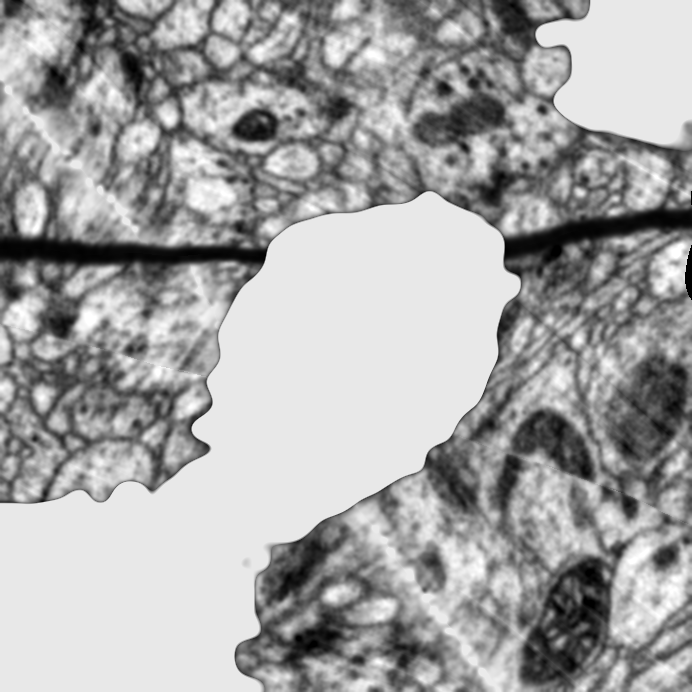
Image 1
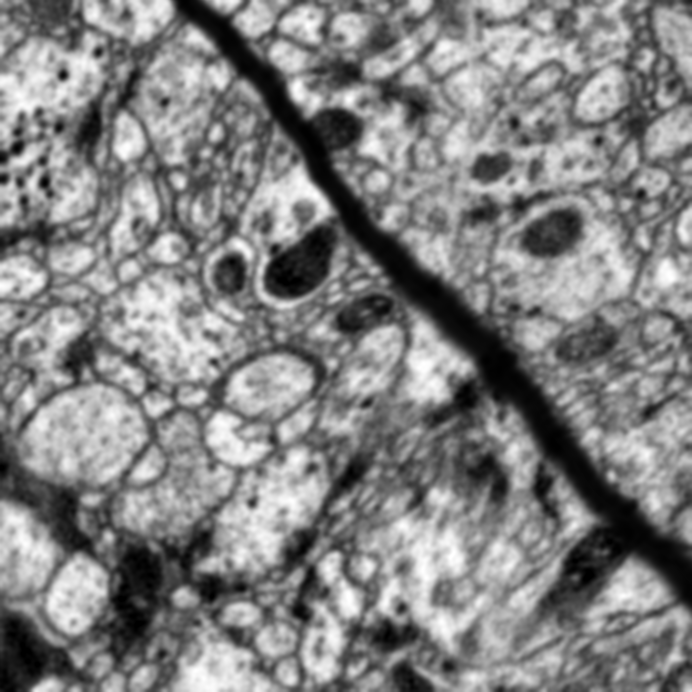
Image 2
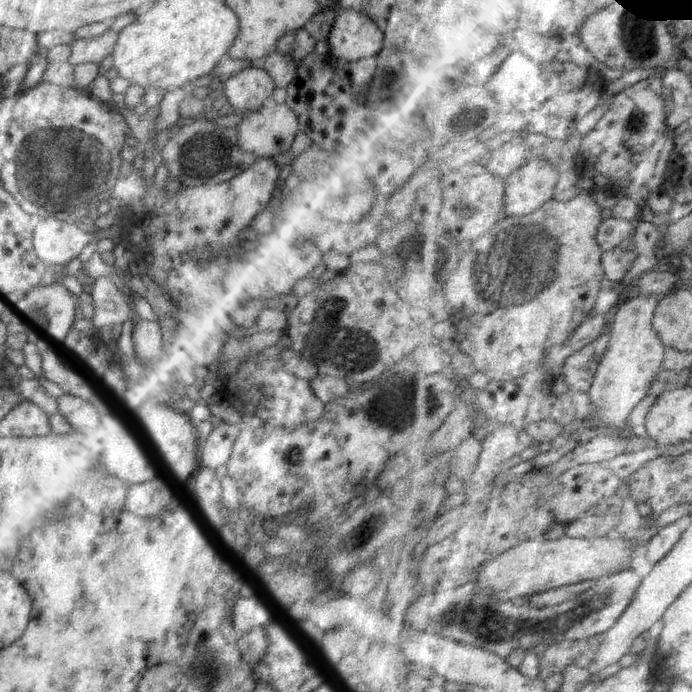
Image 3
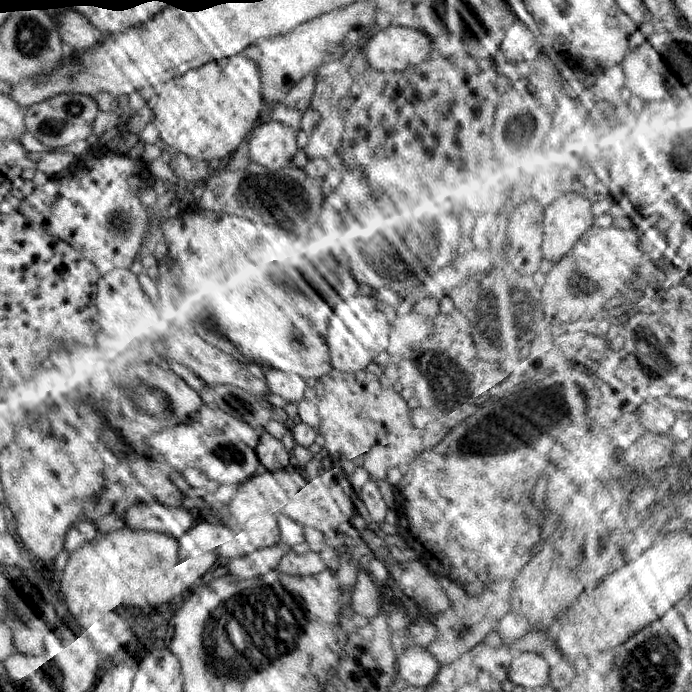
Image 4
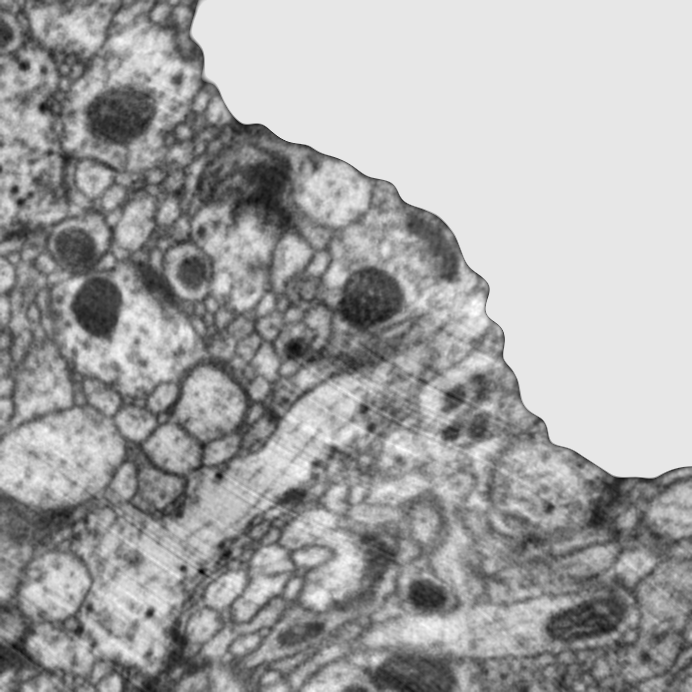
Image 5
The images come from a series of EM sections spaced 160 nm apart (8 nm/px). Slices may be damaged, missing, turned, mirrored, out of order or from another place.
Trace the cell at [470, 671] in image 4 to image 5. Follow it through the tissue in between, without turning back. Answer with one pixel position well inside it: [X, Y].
[342, 578]

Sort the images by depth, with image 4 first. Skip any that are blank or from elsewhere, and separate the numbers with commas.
4, 3, 5, 2, 1

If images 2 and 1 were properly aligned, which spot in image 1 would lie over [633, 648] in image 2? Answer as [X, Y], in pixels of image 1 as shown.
[626, 685]

